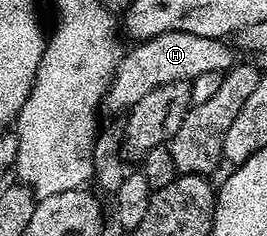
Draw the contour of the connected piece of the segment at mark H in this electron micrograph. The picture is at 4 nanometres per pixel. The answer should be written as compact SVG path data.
M167 32L154 39L137 42L121 56L104 100L106 109L125 112L155 87L172 82L192 82L202 73L224 73L238 61L237 50L221 38L193 35L190 32Z

